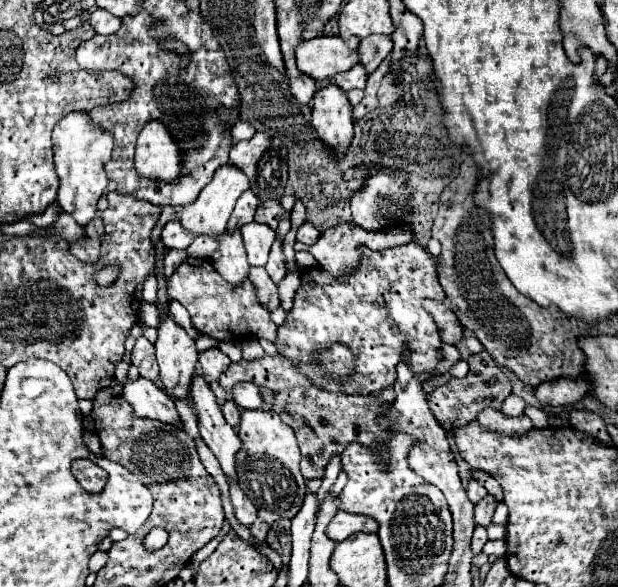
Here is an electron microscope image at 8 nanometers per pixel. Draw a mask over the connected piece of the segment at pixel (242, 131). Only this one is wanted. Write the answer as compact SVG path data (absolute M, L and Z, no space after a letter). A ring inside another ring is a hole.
M237 120L233 124L233 128L231 128L231 136L233 136L235 142L237 140L249 140L253 134L255 134L255 128L251 124L247 124L247 122L241 122L241 120Z

